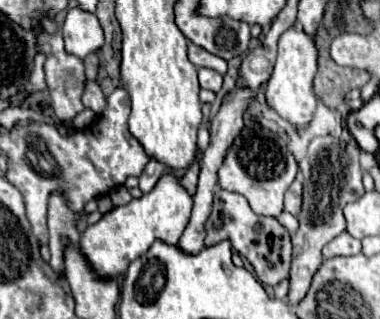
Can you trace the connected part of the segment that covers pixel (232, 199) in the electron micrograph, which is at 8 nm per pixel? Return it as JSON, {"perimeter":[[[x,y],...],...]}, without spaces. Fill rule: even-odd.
{"perimeter":[[[218,189],[214,193],[212,211],[206,219],[204,229],[206,229],[206,239],[204,239],[206,247],[212,247],[212,245],[228,239],[232,249],[250,261],[256,277],[264,285],[276,287],[280,281],[288,279],[290,259],[292,259],[292,243],[290,243],[288,229],[284,229],[274,217],[264,217],[264,215],[254,213],[250,209],[246,197]]]}

